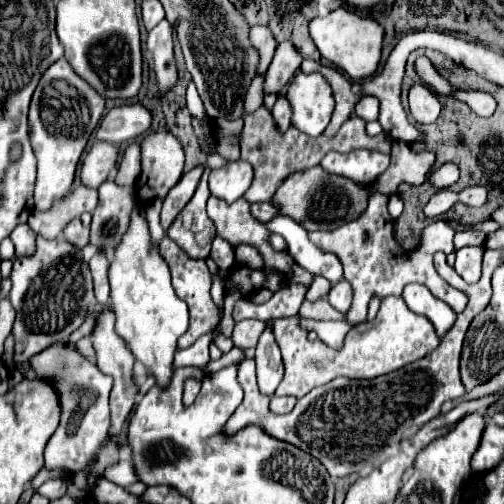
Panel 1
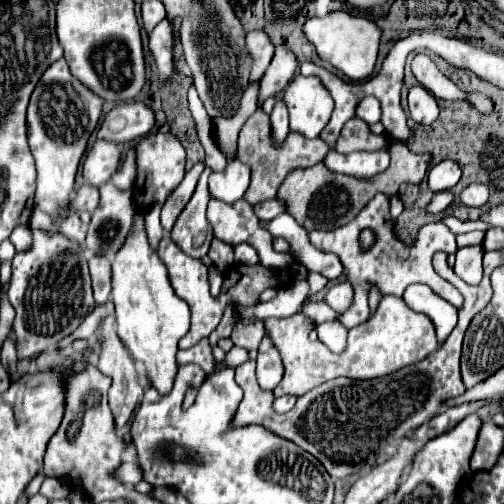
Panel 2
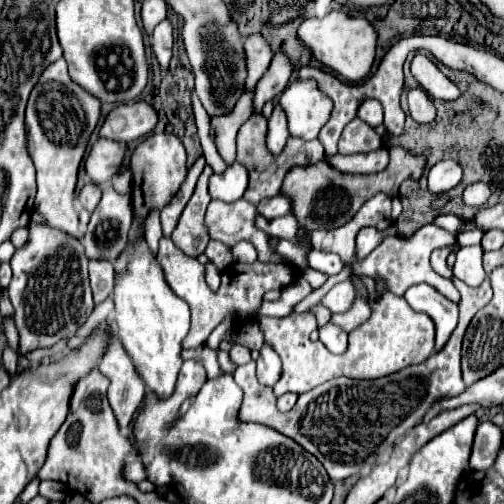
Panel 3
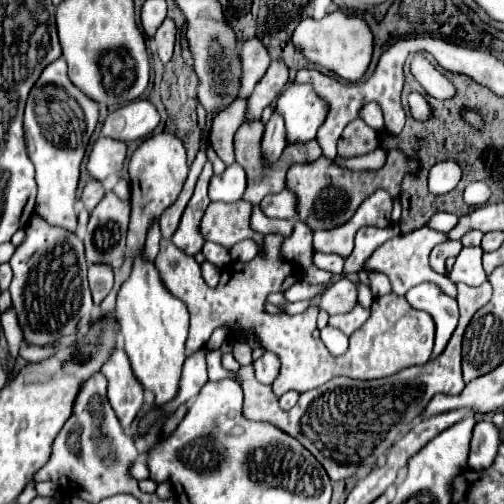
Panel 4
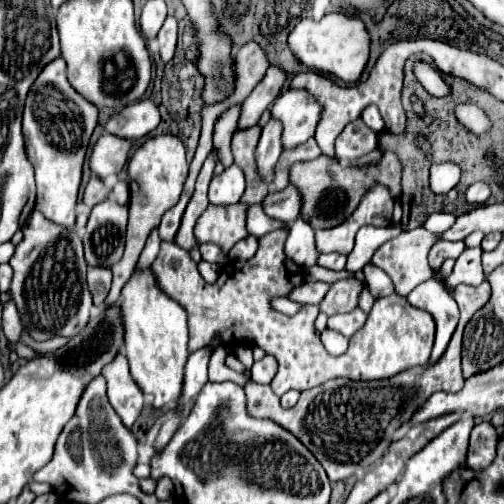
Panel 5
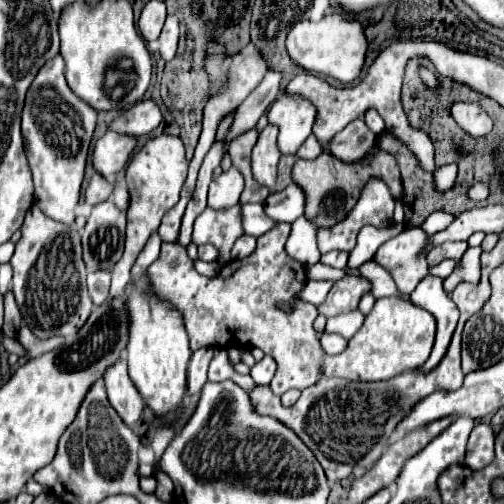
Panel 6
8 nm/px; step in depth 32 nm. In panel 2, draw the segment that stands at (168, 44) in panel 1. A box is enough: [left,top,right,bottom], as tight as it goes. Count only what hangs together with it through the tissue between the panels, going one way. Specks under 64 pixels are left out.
[148,20,174,82]

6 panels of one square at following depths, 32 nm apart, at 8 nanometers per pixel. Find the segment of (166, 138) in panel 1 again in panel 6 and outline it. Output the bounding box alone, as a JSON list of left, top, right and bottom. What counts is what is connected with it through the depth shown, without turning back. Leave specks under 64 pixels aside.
[110,136,188,298]

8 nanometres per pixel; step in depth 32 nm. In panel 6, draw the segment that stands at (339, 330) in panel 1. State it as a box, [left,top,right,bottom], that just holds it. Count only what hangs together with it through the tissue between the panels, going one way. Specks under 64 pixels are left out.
[320,332,348,354]

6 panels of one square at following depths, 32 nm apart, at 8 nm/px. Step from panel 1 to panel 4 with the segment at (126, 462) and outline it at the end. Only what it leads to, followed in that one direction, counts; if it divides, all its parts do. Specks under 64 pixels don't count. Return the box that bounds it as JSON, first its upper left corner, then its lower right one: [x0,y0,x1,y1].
[130,454,148,480]

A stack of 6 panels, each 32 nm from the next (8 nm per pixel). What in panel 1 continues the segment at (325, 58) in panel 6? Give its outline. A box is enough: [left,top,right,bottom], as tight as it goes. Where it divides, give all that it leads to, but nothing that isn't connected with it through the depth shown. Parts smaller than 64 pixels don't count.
[310,8,384,78]

